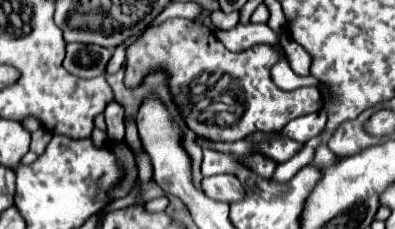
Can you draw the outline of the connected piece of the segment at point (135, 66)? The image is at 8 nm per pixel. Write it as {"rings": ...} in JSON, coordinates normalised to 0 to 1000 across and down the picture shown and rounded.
{"rings":[[[423,83],[418,100],[397,118],[377,118],[362,144],[362,162],[322,214],[316,362],[327,380],[342,380],[377,310],[403,301],[403,293],[423,301],[433,406],[438,406],[443,450],[458,476],[458,502],[468,511],[468,537],[499,590],[519,607],[595,624],[605,607],[630,598],[646,572],[711,581],[732,528],[813,476],[813,415],[803,380],[757,380],[747,397],[711,397],[701,371],[691,367],[686,293],[691,293],[691,271],[704,266],[706,245],[704,223],[686,197],[646,197],[625,223],[590,231],[570,214],[524,118],[494,109],[478,83]]]}

